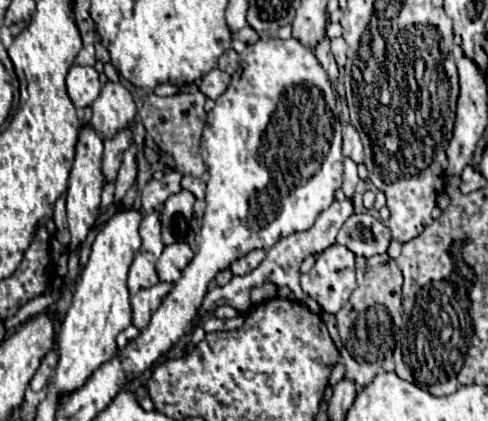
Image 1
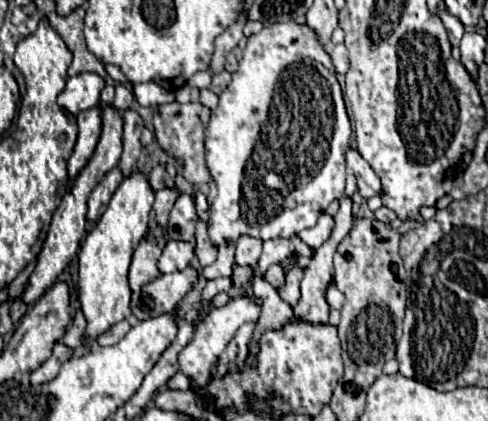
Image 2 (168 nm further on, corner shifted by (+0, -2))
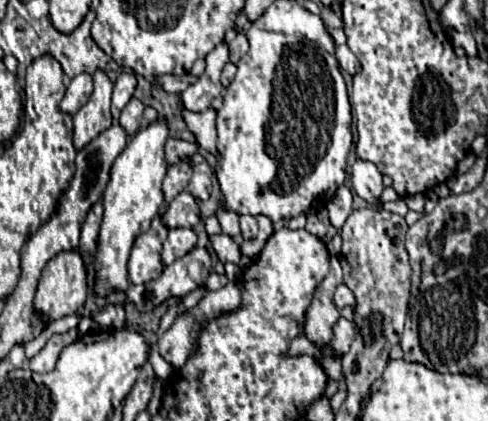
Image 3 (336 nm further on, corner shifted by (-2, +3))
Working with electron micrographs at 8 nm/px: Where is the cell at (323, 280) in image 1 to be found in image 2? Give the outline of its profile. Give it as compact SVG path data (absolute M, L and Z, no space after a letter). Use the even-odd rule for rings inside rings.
M331 284L329 288L327 288L327 302L329 302L329 306L331 308L341 308L343 306L343 302L345 302L345 296L343 296L343 292L339 292L337 288L335 288L335 284Z

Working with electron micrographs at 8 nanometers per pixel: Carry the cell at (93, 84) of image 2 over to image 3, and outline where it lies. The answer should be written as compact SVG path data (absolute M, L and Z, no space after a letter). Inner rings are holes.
M81 73L81 75L73 77L67 87L67 93L59 105L61 111L75 115L87 103L91 93L93 93L93 77L89 73Z

